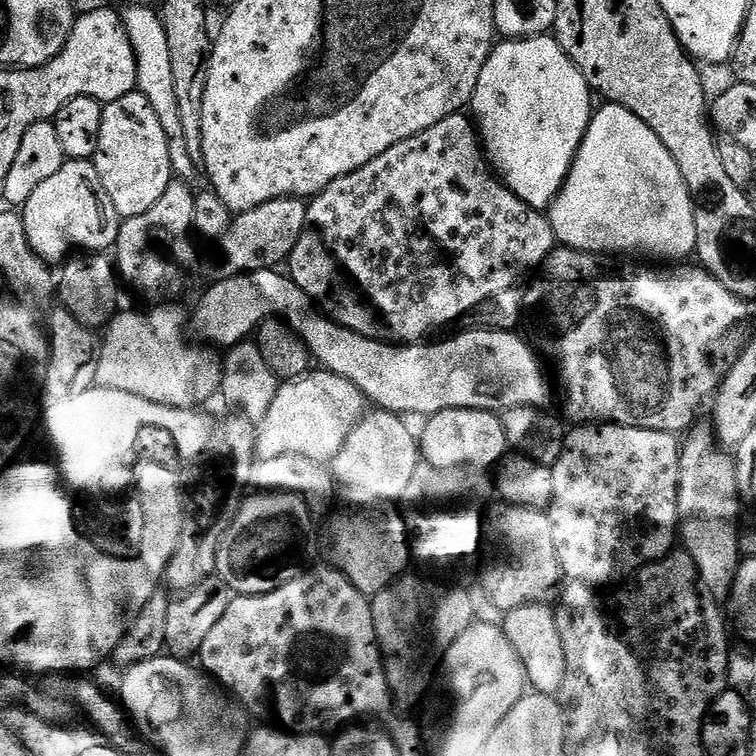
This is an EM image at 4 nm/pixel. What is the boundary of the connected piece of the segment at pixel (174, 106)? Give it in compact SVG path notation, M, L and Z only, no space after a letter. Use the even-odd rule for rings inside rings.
M132 4L123 9L122 19L128 29L128 37L134 46L138 78L136 86L143 92L144 97L154 106L158 118L173 137L182 137L182 122L178 118L178 98L174 90L174 74L172 73L172 59L170 58L170 42L164 29L161 13L144 4Z

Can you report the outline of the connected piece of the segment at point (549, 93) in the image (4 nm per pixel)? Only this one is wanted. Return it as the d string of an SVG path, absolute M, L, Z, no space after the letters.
M552 34L501 39L482 66L470 105L471 111L476 111L482 143L504 183L533 208L551 205L569 180L594 115L591 91L587 75Z

